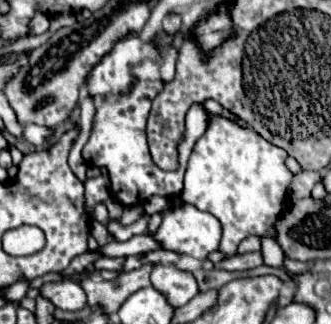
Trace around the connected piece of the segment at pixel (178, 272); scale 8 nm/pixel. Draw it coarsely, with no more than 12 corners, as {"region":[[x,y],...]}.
{"region":[[155,264],[153,288],[169,304],[185,306],[199,294],[191,272],[175,264]]}

